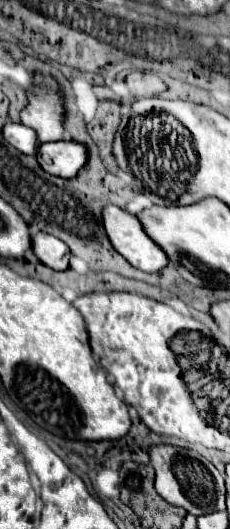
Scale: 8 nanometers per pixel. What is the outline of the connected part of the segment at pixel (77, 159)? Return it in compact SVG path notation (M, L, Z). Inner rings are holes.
M48 142L38 148L36 156L48 174L74 178L78 170L88 162L88 148L80 142Z

